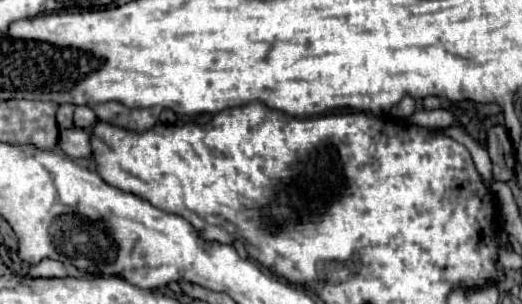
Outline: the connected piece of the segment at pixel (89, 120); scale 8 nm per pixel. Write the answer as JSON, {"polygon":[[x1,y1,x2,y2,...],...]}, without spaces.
{"polygon":[[77,107,73,115,73,125,79,129,89,129,97,121,97,115,91,107]]}

